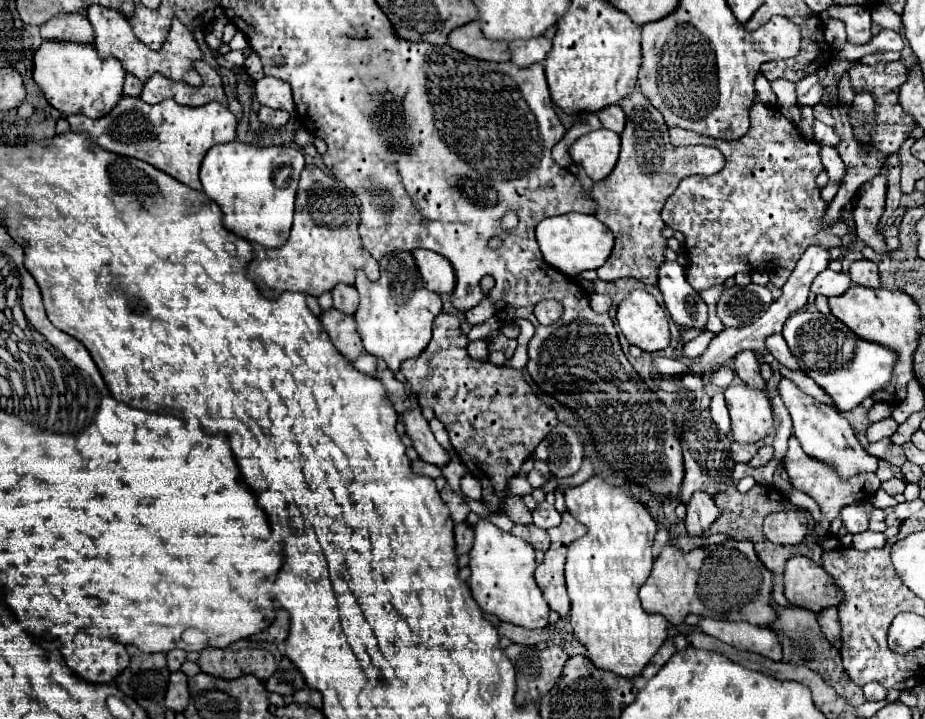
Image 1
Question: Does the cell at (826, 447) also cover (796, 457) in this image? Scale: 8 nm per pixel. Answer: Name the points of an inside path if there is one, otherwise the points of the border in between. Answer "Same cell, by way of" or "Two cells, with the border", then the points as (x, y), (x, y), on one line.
Two cells, with the border (793, 435), (800, 441), (804, 452), (810, 458), (818, 459), (820, 462), (833, 467), (836, 474), (839, 474), (839, 477), (843, 480), (852, 478)

